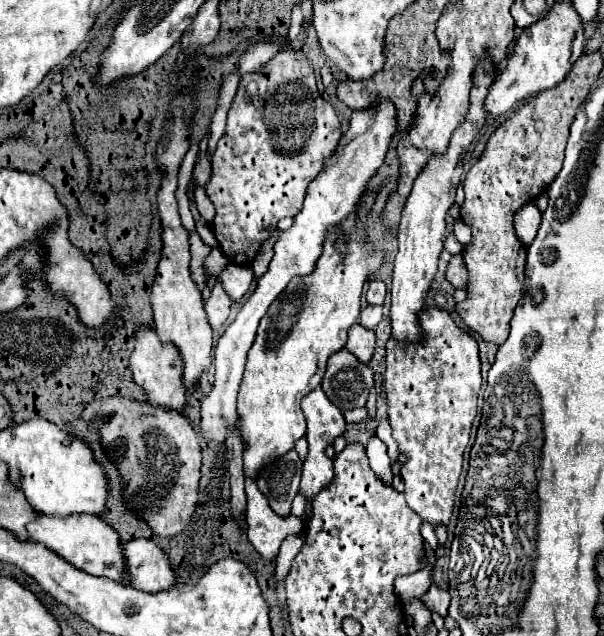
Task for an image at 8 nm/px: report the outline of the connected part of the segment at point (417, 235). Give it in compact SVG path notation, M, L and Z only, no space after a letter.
M480 59L478 67L476 67L476 79L472 81L472 91L470 91L470 107L468 107L468 115L462 123L462 127L458 127L450 139L450 147L448 151L434 155L422 175L414 181L412 193L406 199L406 205L402 209L402 219L398 225L398 255L394 261L394 277L392 277L392 335L398 341L410 341L416 343L422 339L420 333L420 325L416 319L416 313L424 307L424 299L428 295L428 289L434 281L436 275L436 267L438 267L438 255L444 249L442 241L444 241L444 229L446 229L446 211L452 207L454 203L454 195L456 195L456 187L462 179L462 155L468 149L468 145L474 141L474 137L478 135L478 131L482 129L482 125L486 123L488 113L484 111L484 99L488 95L488 87L492 87L492 79L496 77L498 67L492 67L492 63L488 63L488 59Z

